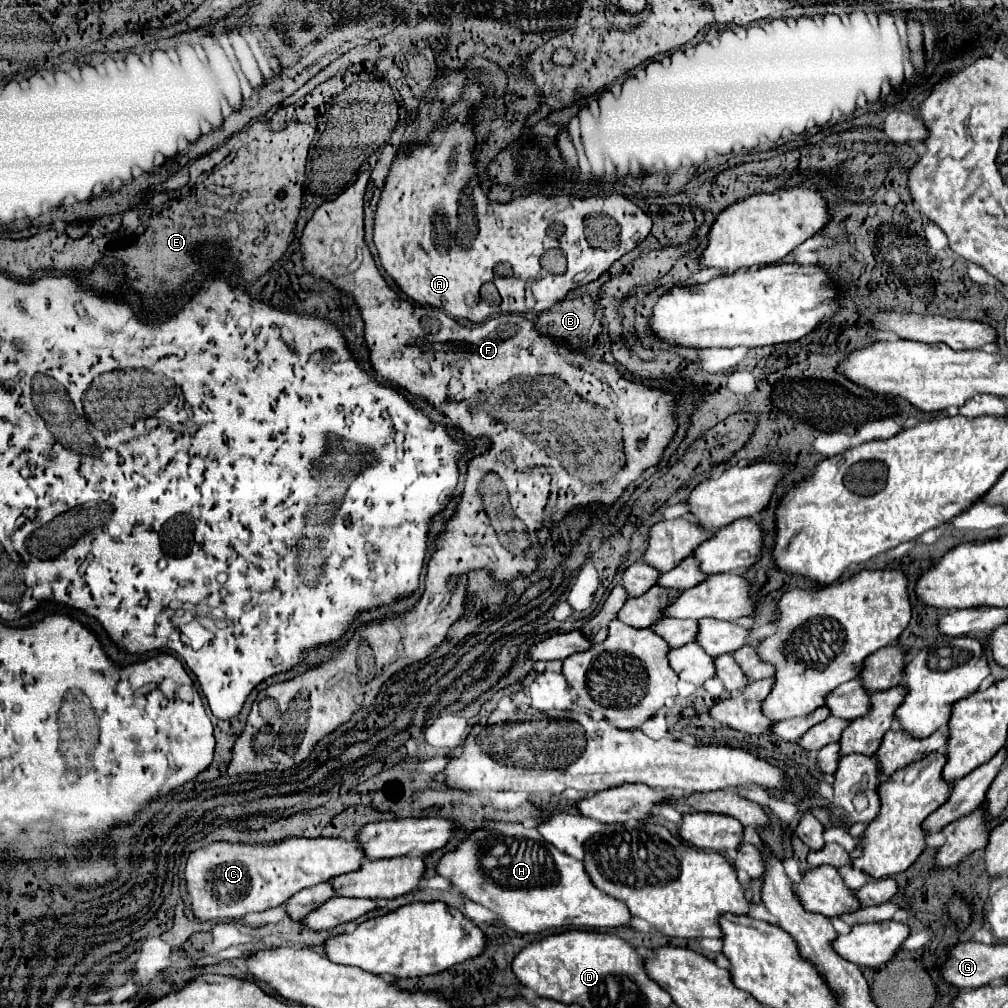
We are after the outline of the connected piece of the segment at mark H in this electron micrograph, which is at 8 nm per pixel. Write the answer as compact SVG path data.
M488 820L482 828L466 832L466 838L456 846L456 850L446 852L438 864L436 872L450 880L452 886L456 886L466 898L480 902L494 914L498 914L500 922L522 934L536 934L542 930L560 930L560 928L582 928L582 930L602 930L602 928L616 928L616 926L628 926L630 912L628 908L600 892L592 882L588 880L588 874L584 872L584 864L566 852L560 852L552 844L548 844L536 828L526 828L518 822L500 822L500 820Z

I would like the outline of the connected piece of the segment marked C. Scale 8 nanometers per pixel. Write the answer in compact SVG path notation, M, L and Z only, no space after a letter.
M286 838L272 844L212 842L188 856L184 878L190 908L202 922L236 920L250 912L282 906L302 888L316 886L334 876L358 870L364 854L356 842L338 838Z

